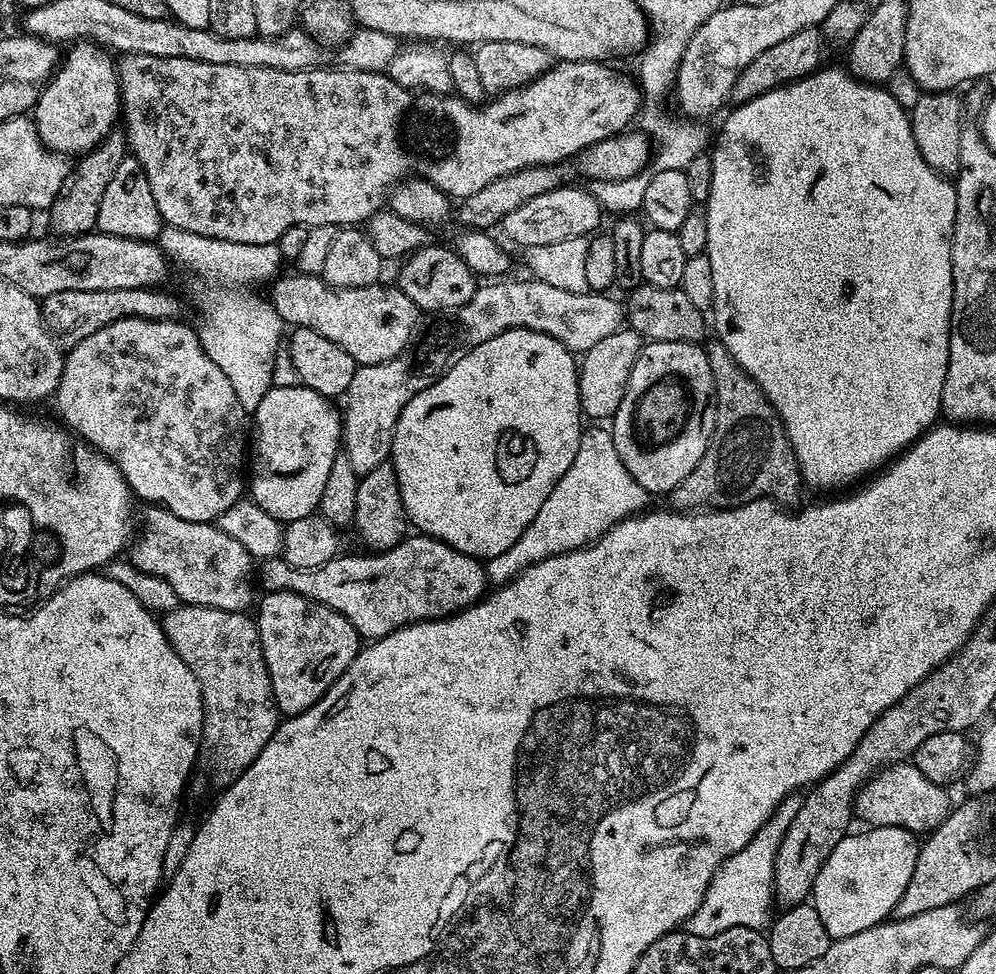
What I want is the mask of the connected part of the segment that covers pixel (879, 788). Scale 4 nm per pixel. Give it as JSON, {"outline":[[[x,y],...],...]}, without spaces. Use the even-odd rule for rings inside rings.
{"outline":[[[911,762],[890,764],[880,769],[856,794],[854,812],[874,828],[904,828],[913,834],[931,834],[954,807],[948,797],[949,789],[943,784],[930,782],[922,770]]]}

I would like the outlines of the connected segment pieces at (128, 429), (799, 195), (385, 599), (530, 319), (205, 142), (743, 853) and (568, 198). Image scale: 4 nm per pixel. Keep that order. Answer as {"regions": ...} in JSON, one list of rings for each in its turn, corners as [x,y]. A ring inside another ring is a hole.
{"regions":[[[[124,316],[118,322],[110,322],[110,326],[102,326],[102,330],[94,330],[90,338],[82,338],[67,349],[60,381],[54,393],[54,401],[56,400],[56,408],[60,411],[59,419],[77,437],[80,435],[85,445],[95,448],[97,452],[113,460],[120,473],[126,478],[128,487],[139,499],[141,496],[142,499],[148,500],[144,502],[149,505],[165,508],[167,512],[173,512],[186,522],[210,524],[219,521],[220,515],[230,510],[230,506],[240,503],[245,495],[246,441],[250,436],[250,420],[242,402],[238,402],[238,394],[234,394],[234,386],[230,386],[226,374],[222,374],[222,370],[218,370],[218,366],[214,366],[214,361],[206,354],[200,341],[199,331],[195,327],[187,328],[180,323],[179,319],[147,320],[141,316]]],[[[821,67],[811,76],[796,80],[793,84],[785,84],[782,88],[775,88],[758,98],[748,100],[745,104],[736,104],[733,112],[724,120],[720,128],[720,137],[715,137],[710,148],[710,163],[712,166],[712,181],[710,182],[710,194],[706,201],[706,254],[710,258],[710,270],[714,274],[714,302],[710,309],[710,324],[716,327],[715,339],[734,358],[736,365],[743,372],[750,374],[754,382],[764,392],[764,397],[772,404],[772,409],[780,415],[780,421],[788,435],[788,441],[792,447],[792,453],[800,467],[800,474],[805,485],[812,488],[836,488],[832,490],[844,490],[865,478],[881,471],[893,458],[900,455],[905,448],[910,448],[912,443],[923,436],[929,428],[937,423],[942,409],[942,386],[946,382],[946,370],[948,369],[948,336],[952,333],[952,231],[956,221],[956,186],[951,179],[945,178],[935,172],[930,166],[926,166],[926,158],[918,154],[918,142],[914,142],[914,130],[909,113],[888,93],[887,87],[875,84],[866,84],[856,79],[851,72],[840,68]]],[[[409,534],[385,552],[344,555],[338,554],[317,568],[290,566],[283,555],[267,557],[258,568],[260,584],[265,593],[293,592],[342,614],[368,642],[380,640],[406,624],[452,616],[484,599],[489,587],[481,561],[423,534]]],[[[500,278],[495,282],[484,282],[477,287],[474,298],[470,298],[470,302],[466,302],[460,308],[452,308],[449,312],[433,312],[425,315],[423,319],[417,323],[416,331],[412,333],[412,340],[403,348],[394,358],[390,358],[386,362],[378,362],[377,364],[362,364],[357,367],[354,378],[350,378],[350,386],[346,393],[346,399],[342,404],[342,420],[344,416],[344,448],[342,454],[350,462],[350,466],[354,466],[357,476],[365,476],[370,470],[389,463],[392,455],[392,439],[394,438],[394,430],[398,426],[398,418],[402,414],[402,410],[406,406],[406,402],[410,402],[410,398],[414,398],[414,394],[422,394],[422,390],[426,390],[432,385],[433,380],[437,380],[446,370],[450,370],[461,360],[470,350],[474,350],[474,346],[482,346],[482,342],[490,342],[490,338],[494,338],[498,334],[502,334],[506,330],[514,330],[515,328],[529,328],[538,334],[546,334],[550,338],[554,338],[558,342],[562,342],[562,346],[573,354],[582,354],[586,350],[590,350],[590,346],[595,346],[601,338],[606,338],[609,334],[614,334],[620,328],[625,327],[626,313],[622,307],[621,301],[618,302],[612,297],[612,294],[593,294],[591,291],[582,294],[574,294],[570,290],[558,290],[558,286],[550,286],[547,282],[542,282],[535,278],[527,278],[528,280],[512,280],[513,278]]],[[[133,52],[121,55],[118,60],[118,71],[120,74],[120,103],[122,105],[122,131],[128,137],[128,147],[131,155],[136,157],[138,163],[142,166],[142,170],[146,170],[146,178],[150,182],[150,190],[154,194],[154,202],[158,202],[158,214],[161,221],[169,228],[177,228],[178,230],[190,230],[194,234],[202,234],[206,238],[222,238],[226,242],[242,242],[250,246],[258,246],[259,244],[275,244],[283,232],[290,230],[295,224],[302,224],[305,226],[330,224],[335,226],[360,226],[369,221],[373,215],[385,207],[386,201],[390,196],[390,189],[397,182],[403,181],[408,177],[416,177],[421,180],[429,180],[434,186],[438,186],[438,190],[442,190],[445,196],[455,198],[457,201],[464,201],[468,196],[478,194],[483,187],[490,185],[496,179],[501,179],[504,176],[512,175],[515,172],[521,171],[524,168],[542,167],[544,165],[556,166],[559,165],[559,160],[568,160],[571,156],[579,157],[585,149],[590,146],[600,143],[604,139],[610,139],[612,136],[617,136],[623,133],[629,127],[628,123],[637,119],[638,113],[641,110],[641,91],[635,79],[627,80],[624,76],[619,76],[612,68],[607,68],[609,65],[604,62],[597,62],[595,60],[561,60],[553,63],[548,71],[542,73],[537,80],[531,80],[526,86],[521,88],[511,88],[508,92],[501,92],[495,98],[489,99],[483,106],[479,104],[472,104],[468,100],[463,100],[460,96],[455,94],[437,94],[434,92],[420,92],[417,94],[413,89],[403,88],[398,86],[398,82],[394,82],[383,71],[381,72],[367,72],[364,69],[347,68],[345,66],[335,66],[336,68],[322,68],[323,66],[315,66],[313,68],[306,68],[298,73],[287,73],[286,70],[278,70],[272,68],[255,68],[254,66],[246,65],[214,65],[213,62],[194,61],[190,58],[178,57],[155,57],[154,54],[134,54]]],[[[791,807],[777,808],[745,848],[720,863],[720,869],[714,874],[702,898],[702,906],[698,906],[698,910],[694,910],[692,917],[686,921],[687,931],[693,932],[695,936],[710,938],[734,926],[763,929],[769,923],[768,911],[774,908],[774,858],[778,854],[780,839],[784,837],[792,814]]],[[[559,186],[530,198],[524,205],[506,214],[502,229],[514,243],[521,244],[521,249],[527,250],[534,246],[550,246],[550,242],[562,242],[566,238],[587,237],[599,229],[596,227],[600,224],[600,214],[602,207],[591,191]]]]}

